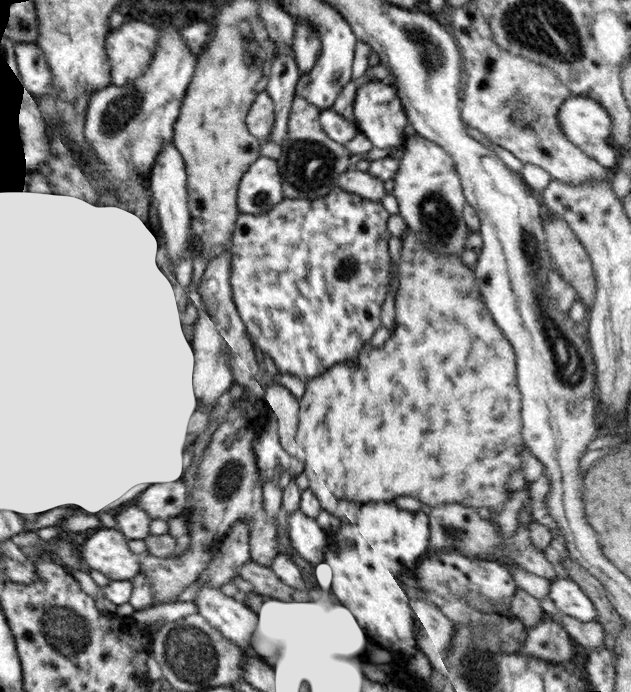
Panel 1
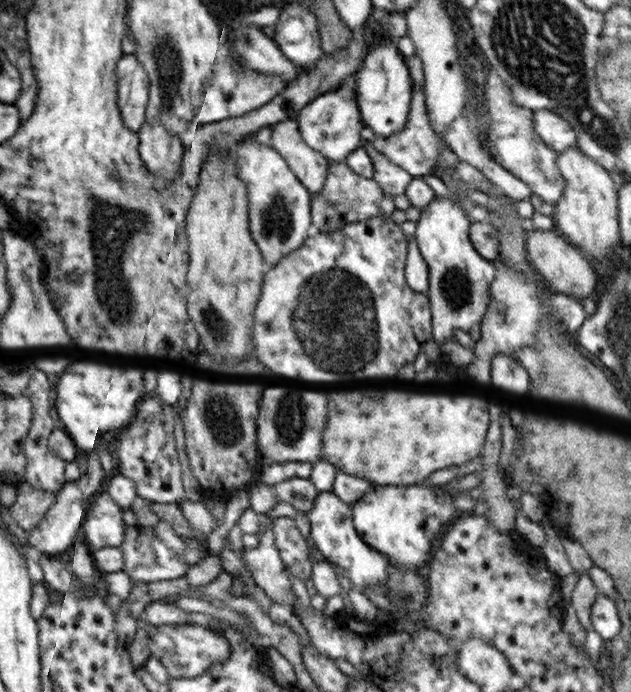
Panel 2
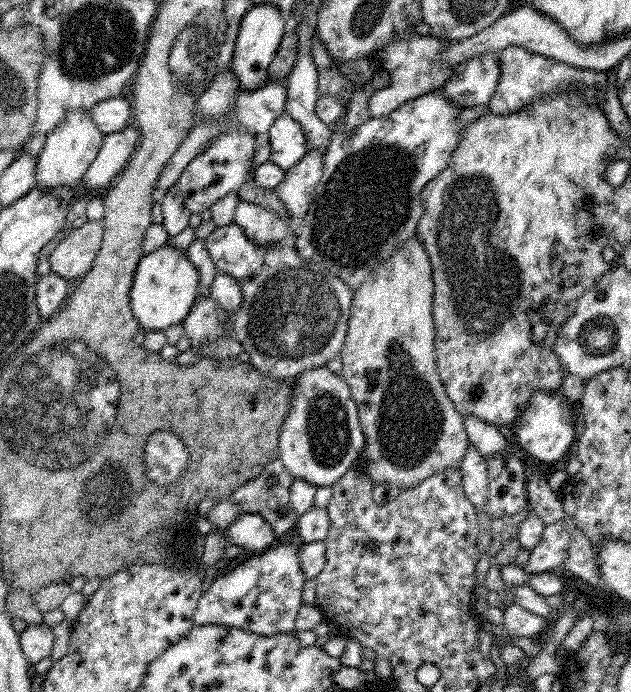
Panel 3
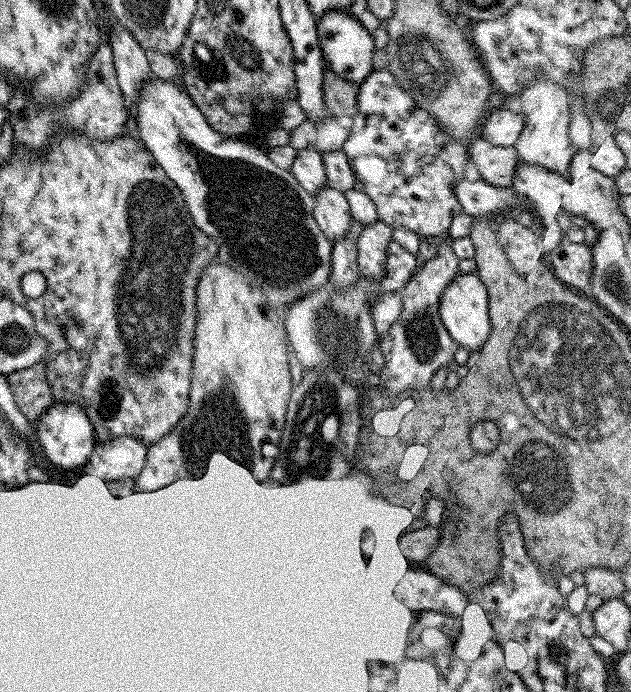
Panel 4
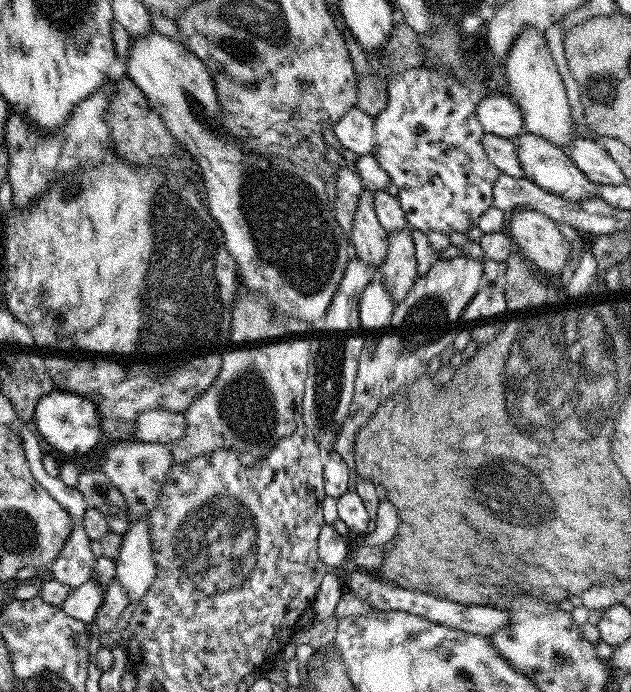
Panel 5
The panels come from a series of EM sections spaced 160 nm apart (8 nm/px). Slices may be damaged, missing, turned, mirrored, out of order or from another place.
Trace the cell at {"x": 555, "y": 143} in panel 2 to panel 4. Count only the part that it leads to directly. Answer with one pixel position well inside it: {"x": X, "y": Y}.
{"x": 503, "y": 129}

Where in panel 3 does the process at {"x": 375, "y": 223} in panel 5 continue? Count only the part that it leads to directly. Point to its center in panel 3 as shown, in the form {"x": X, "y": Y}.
{"x": 294, "y": 189}

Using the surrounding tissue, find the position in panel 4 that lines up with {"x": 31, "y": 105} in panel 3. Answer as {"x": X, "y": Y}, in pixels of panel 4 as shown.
{"x": 600, "y": 118}

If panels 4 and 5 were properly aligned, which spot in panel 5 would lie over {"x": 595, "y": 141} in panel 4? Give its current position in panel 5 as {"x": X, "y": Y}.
{"x": 602, "y": 132}

